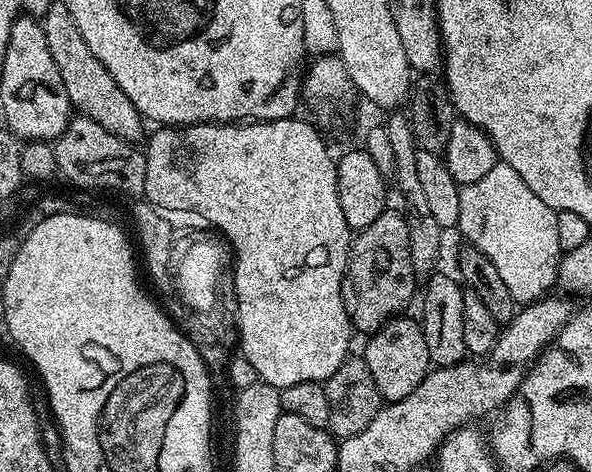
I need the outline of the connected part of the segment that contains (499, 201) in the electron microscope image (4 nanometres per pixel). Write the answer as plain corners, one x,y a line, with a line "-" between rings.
496,161
495,166
489,168
489,172
485,172
485,176
481,176
481,180
473,180
473,184
462,187
461,216
459,217
457,230
458,233
461,232
467,237
466,241
470,245
477,247
481,252
485,252
485,256
489,256
489,260
493,260
493,268
497,268
497,273
501,275
501,281
505,284
505,288
509,288
509,296
513,296
516,304
537,302
550,291
547,289
552,289
555,286
555,277
559,271
561,257
561,251
557,244
557,211
549,208
549,204
545,204
545,200
541,200
541,196
536,196
533,188
529,188
529,184
525,184
525,180
521,180
521,176
517,176
517,172
513,172
513,168
509,168
509,164

